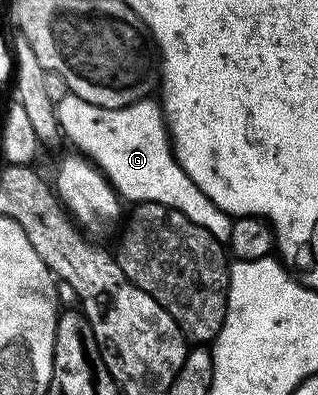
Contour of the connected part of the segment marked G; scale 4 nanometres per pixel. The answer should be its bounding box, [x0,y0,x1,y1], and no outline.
[57,95,233,240]

